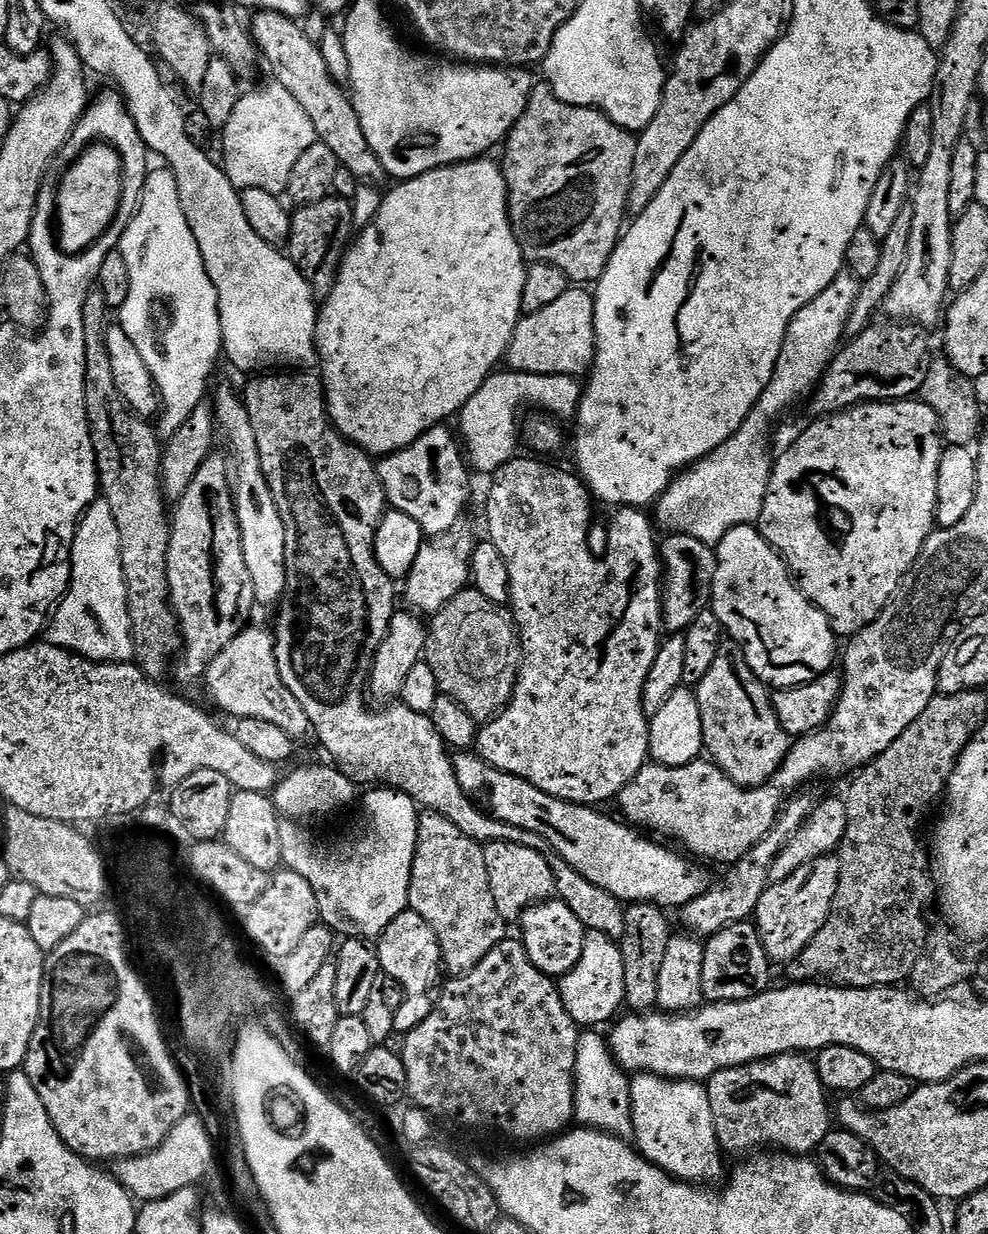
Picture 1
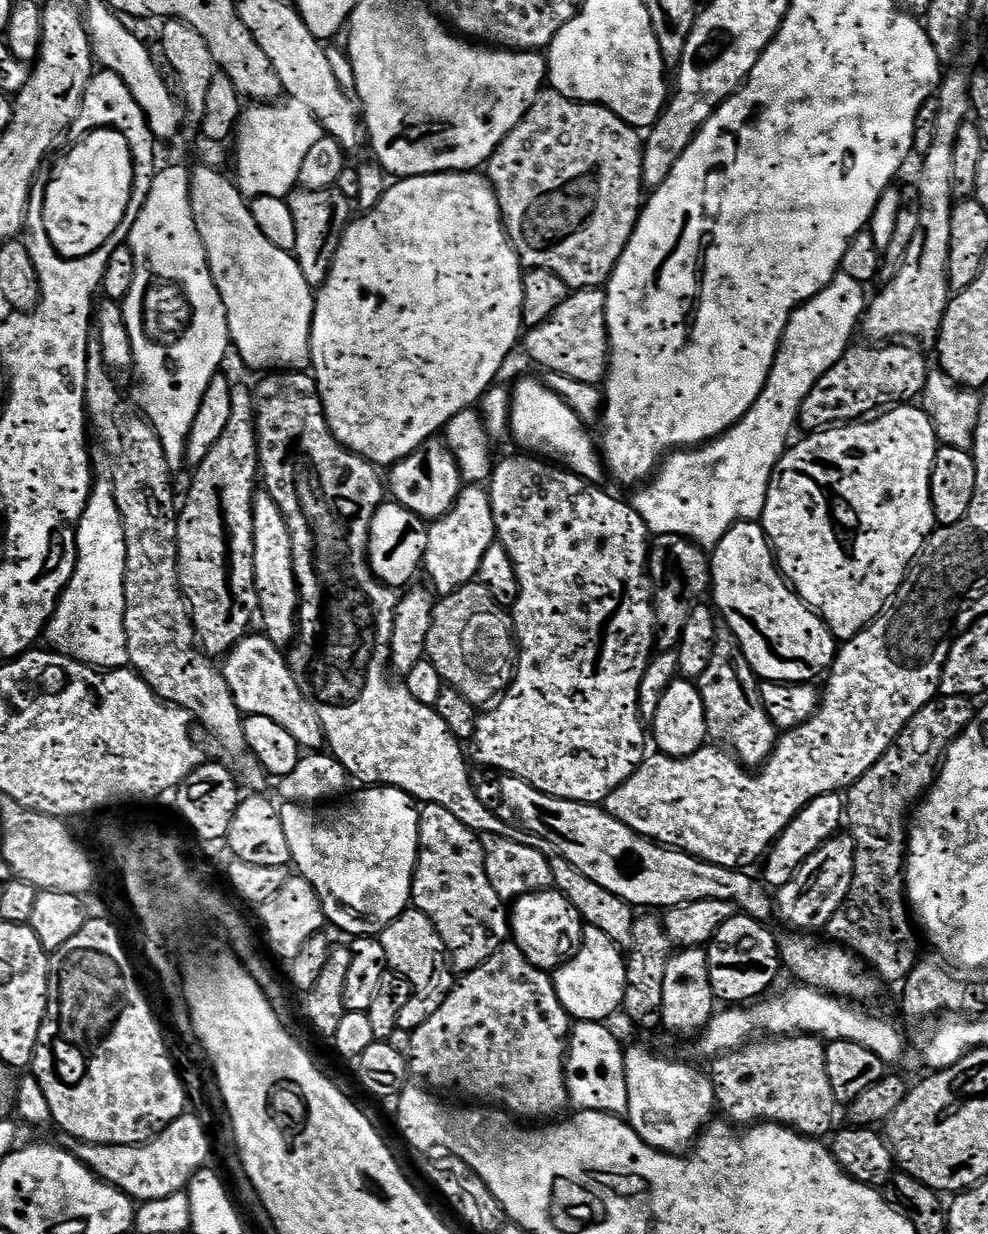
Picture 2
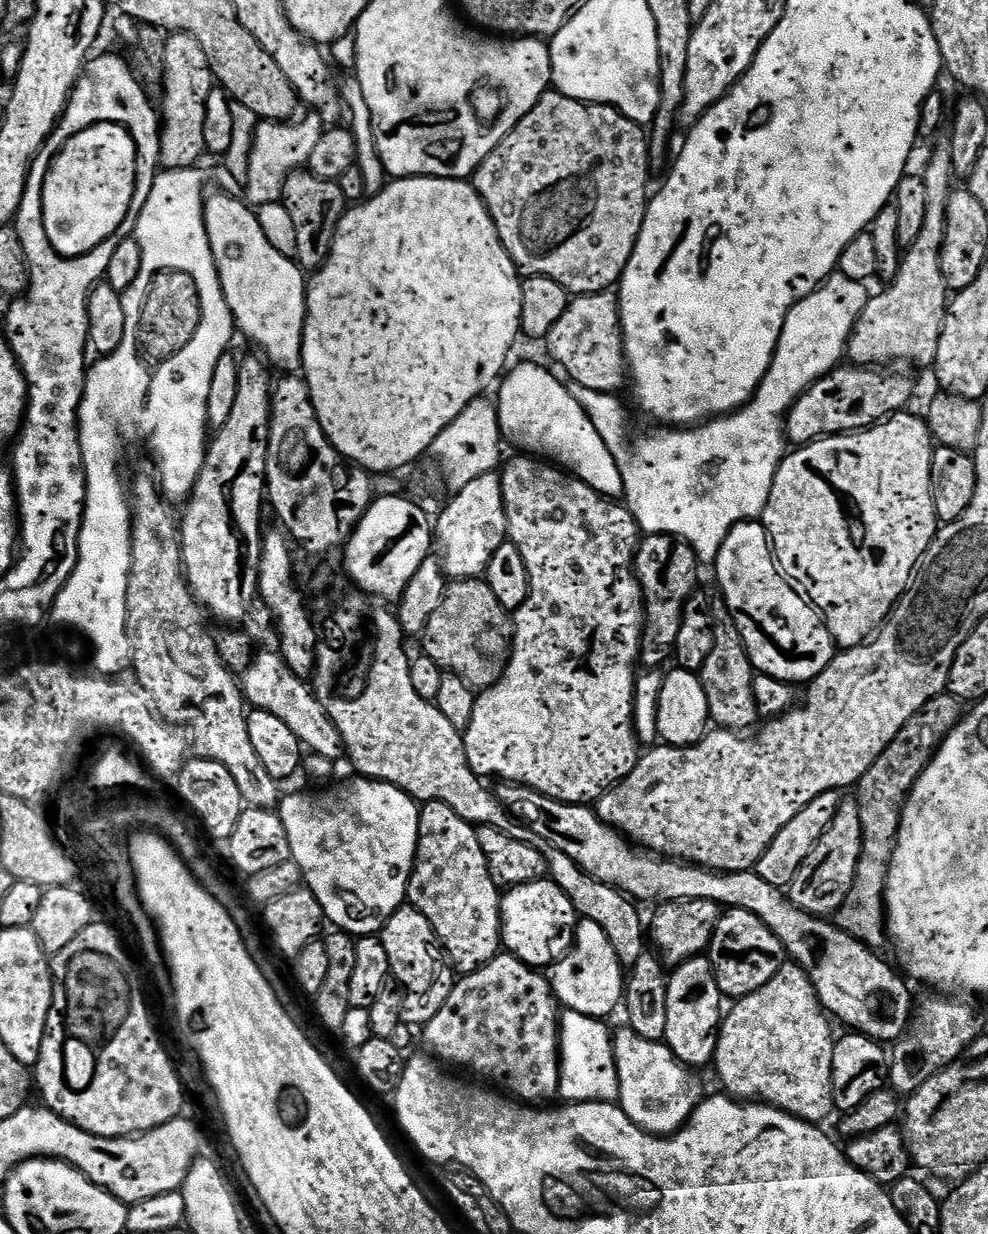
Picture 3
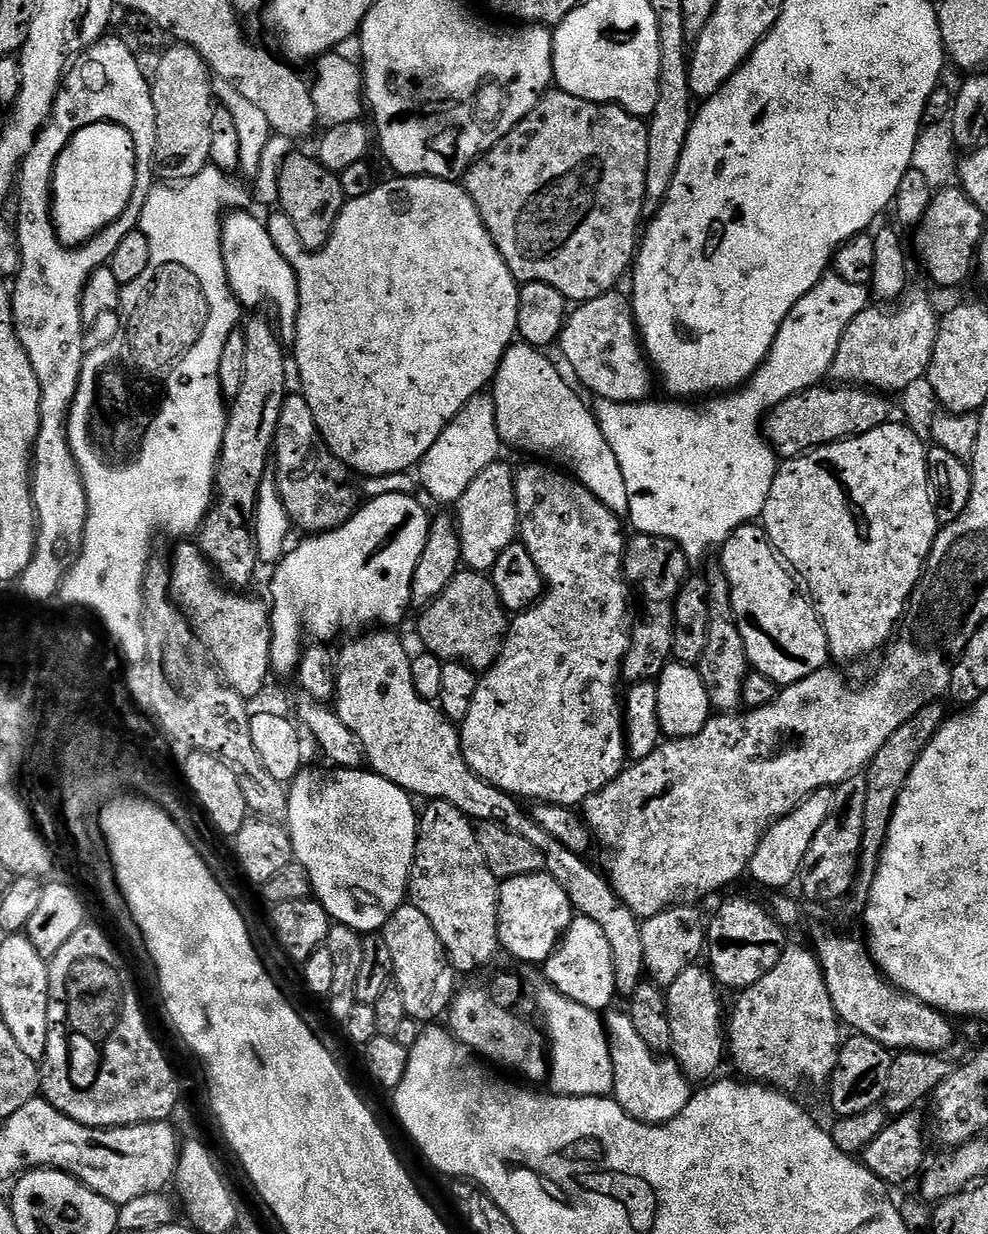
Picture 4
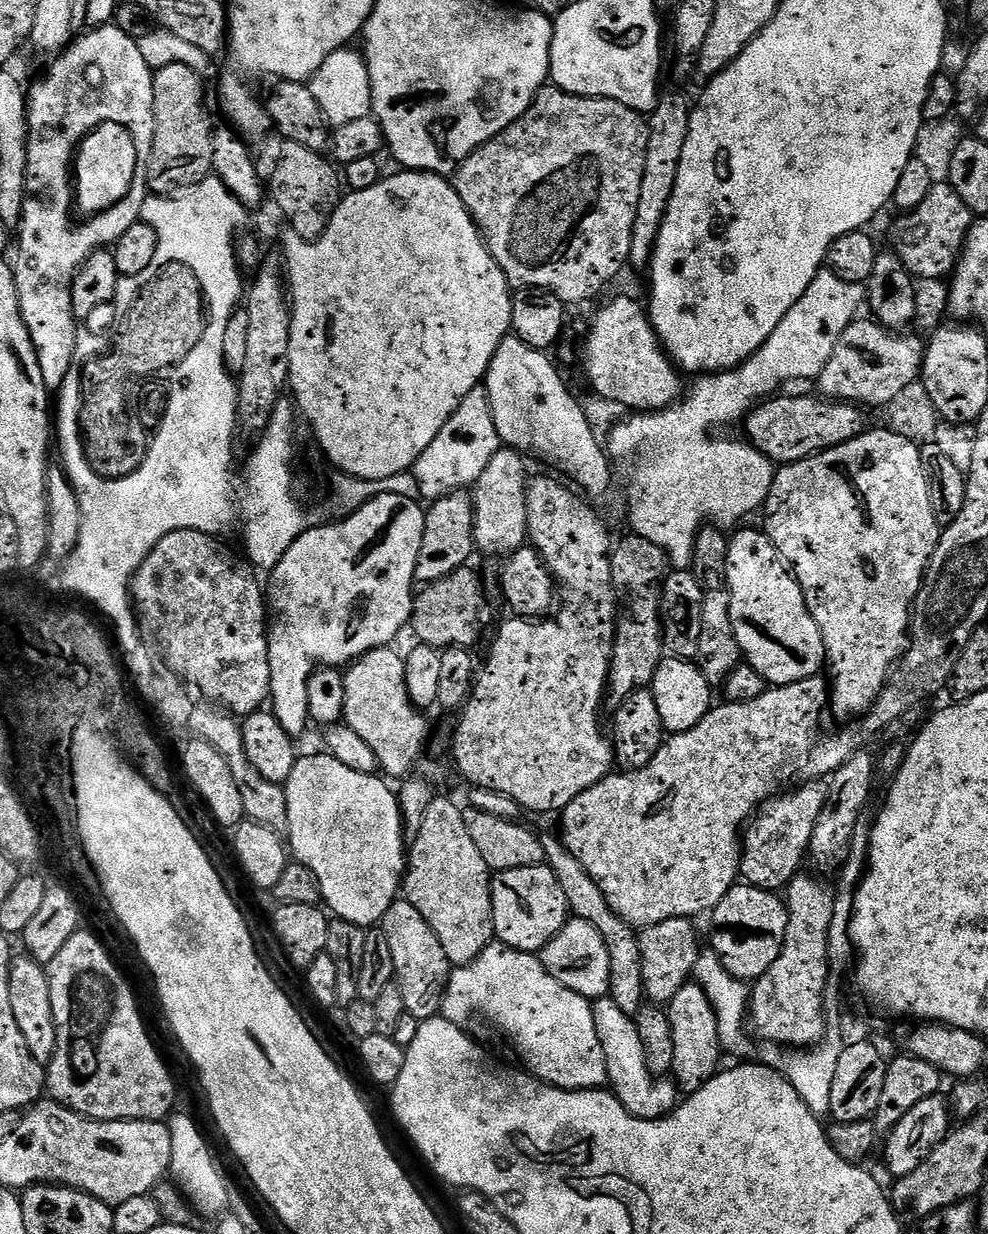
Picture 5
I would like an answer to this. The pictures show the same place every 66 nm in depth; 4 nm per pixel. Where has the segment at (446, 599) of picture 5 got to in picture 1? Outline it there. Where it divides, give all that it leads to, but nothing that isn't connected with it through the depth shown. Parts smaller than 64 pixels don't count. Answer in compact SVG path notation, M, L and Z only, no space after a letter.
M469 586L463 592L446 602L441 612L435 613L427 625L428 637L422 657L423 663L434 670L434 682L438 682L440 695L454 698L470 718L477 722L487 722L499 716L508 707L512 692L516 689L516 680L520 676L520 633L514 623L514 617L507 607L482 598L482 594Z

